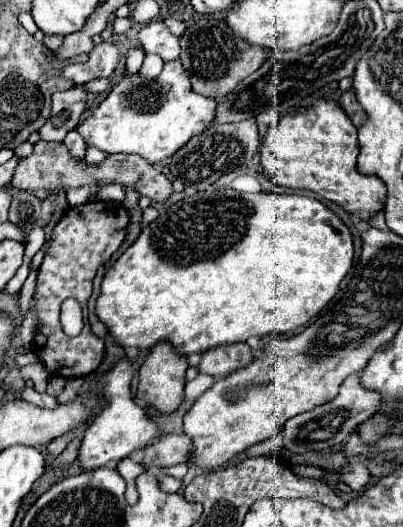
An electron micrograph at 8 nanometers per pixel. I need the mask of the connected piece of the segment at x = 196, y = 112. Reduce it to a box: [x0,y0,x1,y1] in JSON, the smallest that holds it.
[76,60,216,164]

